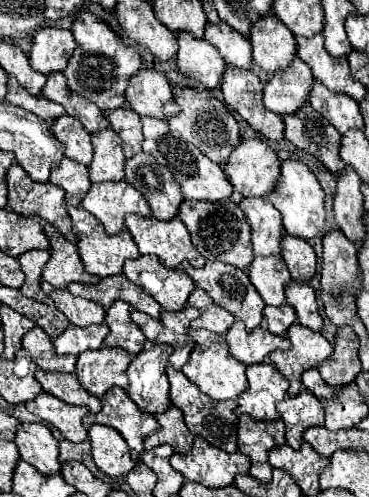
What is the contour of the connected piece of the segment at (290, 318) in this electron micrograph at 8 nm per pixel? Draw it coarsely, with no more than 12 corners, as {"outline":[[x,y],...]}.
{"outline":[[284,303],[264,309],[264,325],[284,337],[296,311]]}

